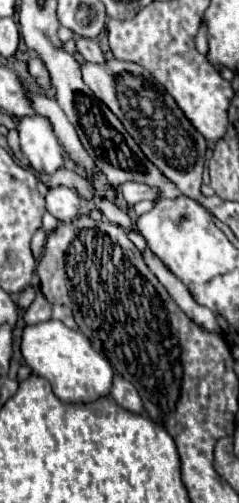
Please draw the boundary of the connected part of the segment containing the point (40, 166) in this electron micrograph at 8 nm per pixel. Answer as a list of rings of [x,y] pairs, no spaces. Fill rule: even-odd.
[[[42,115],[20,117],[18,121],[20,149],[28,157],[30,167],[40,173],[54,173],[64,165],[62,145],[58,143],[50,121]]]

